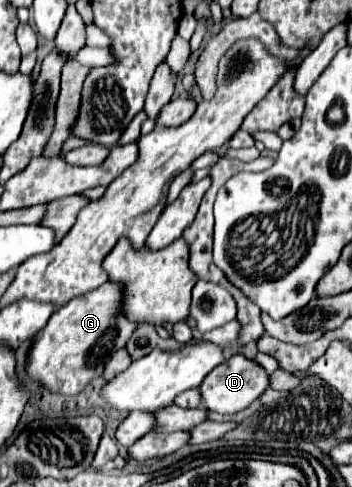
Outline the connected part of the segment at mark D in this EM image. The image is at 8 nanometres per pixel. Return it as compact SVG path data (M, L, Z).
M237 354L237 356L229 358L229 360L225 360L223 364L219 364L219 368L215 368L215 372L211 372L211 374L205 376L203 384L199 386L201 404L209 412L237 414L237 412L245 410L253 400L257 400L267 386L269 386L267 372L259 364L255 364L253 360Z

